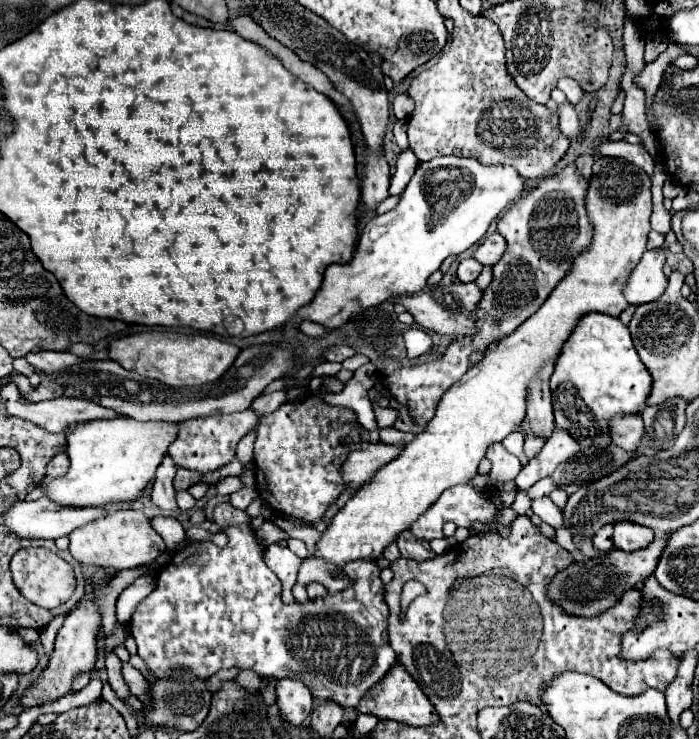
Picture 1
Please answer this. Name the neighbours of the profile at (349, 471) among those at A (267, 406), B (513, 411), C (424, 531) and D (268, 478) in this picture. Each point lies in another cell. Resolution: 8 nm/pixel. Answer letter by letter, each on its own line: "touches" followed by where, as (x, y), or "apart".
A: apart
B: touches (379, 468)
C: apart
D: touches (344, 462)

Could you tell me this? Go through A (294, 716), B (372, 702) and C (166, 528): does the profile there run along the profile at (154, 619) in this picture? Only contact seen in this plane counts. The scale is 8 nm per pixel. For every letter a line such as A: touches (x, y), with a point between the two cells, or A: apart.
A: touches (302, 683)
B: touches (374, 684)
C: touches (180, 548)

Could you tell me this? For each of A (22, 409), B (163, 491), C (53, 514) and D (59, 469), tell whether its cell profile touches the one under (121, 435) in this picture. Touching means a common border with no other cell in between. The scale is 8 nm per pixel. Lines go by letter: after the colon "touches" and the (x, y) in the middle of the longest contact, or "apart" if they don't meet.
A: touches (88, 420)
B: touches (157, 467)
C: touches (84, 506)
D: touches (68, 468)

